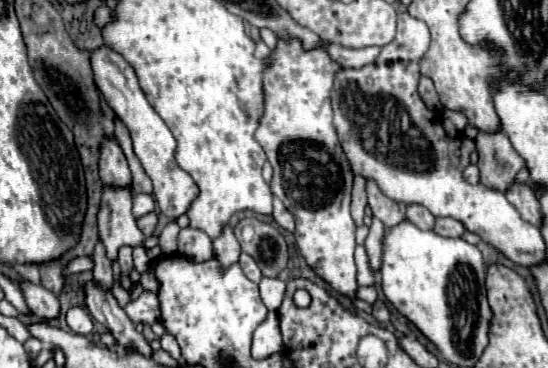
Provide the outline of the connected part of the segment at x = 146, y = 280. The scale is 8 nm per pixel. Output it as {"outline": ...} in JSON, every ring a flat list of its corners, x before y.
{"outline":[[150,266,142,276,140,276,140,282,144,286,144,290,148,292,158,292,158,280,156,280,156,274,154,274,154,266]]}

